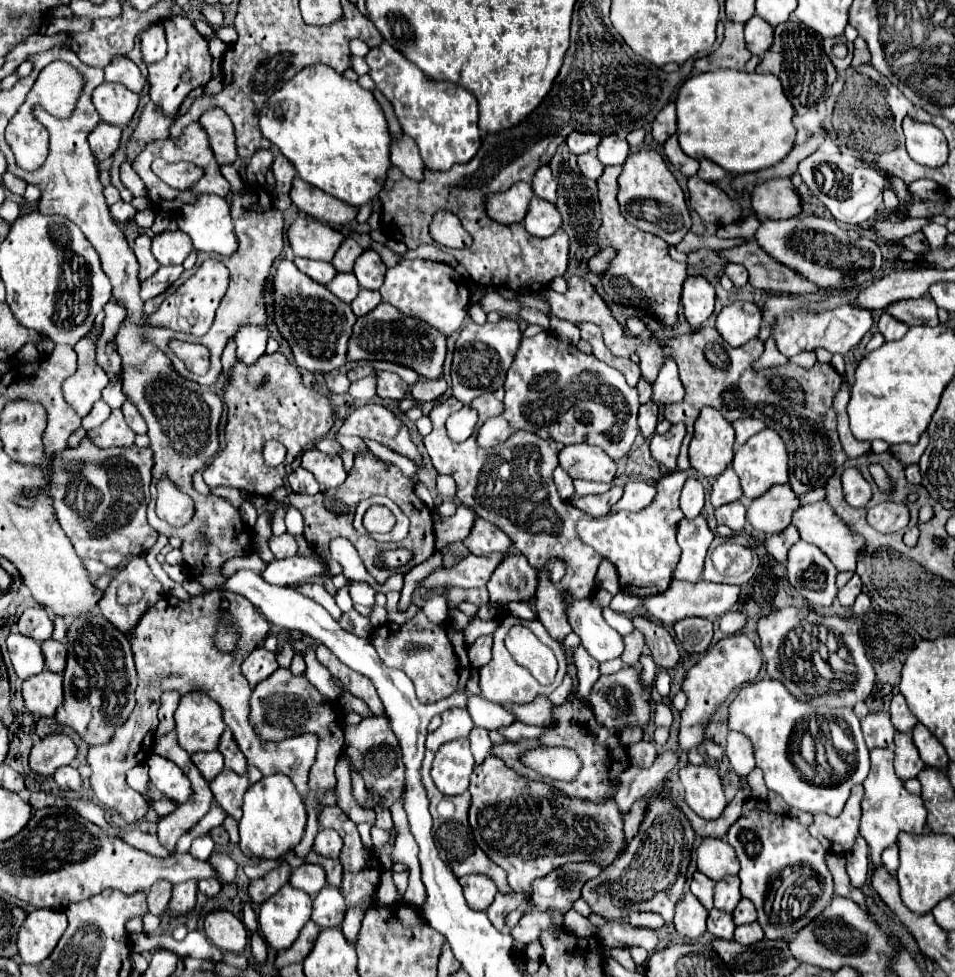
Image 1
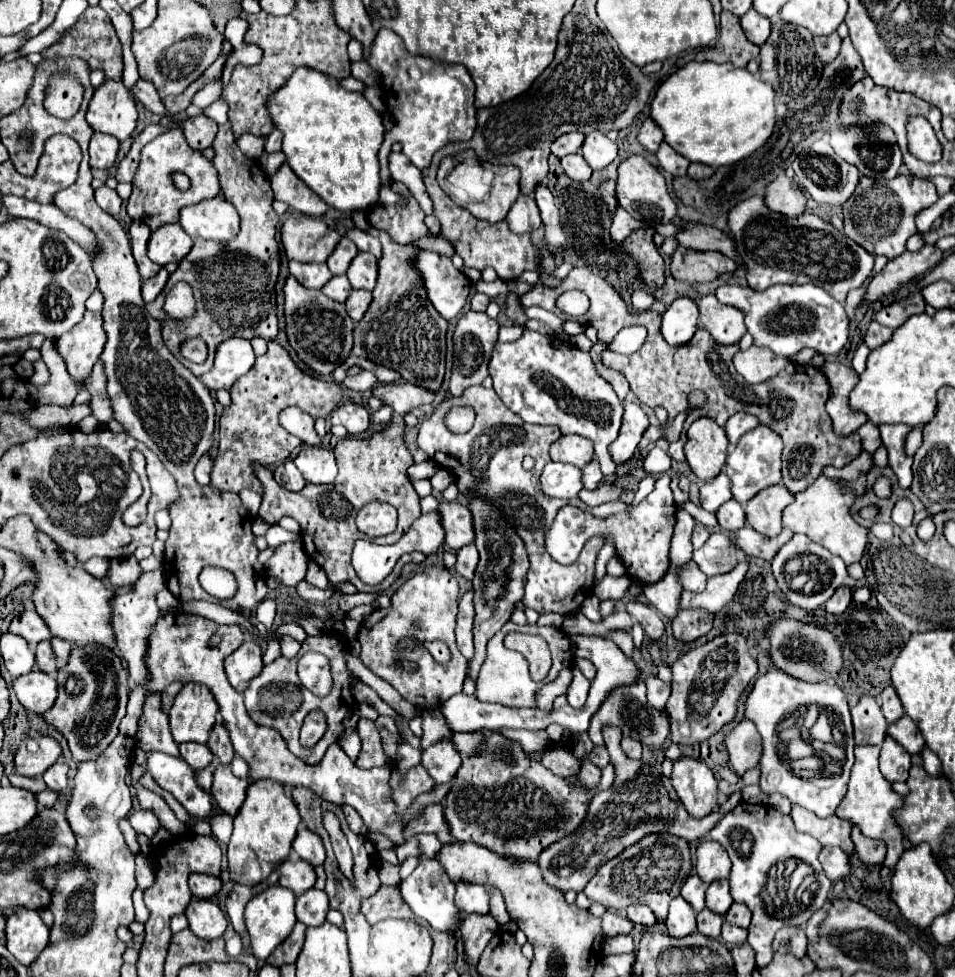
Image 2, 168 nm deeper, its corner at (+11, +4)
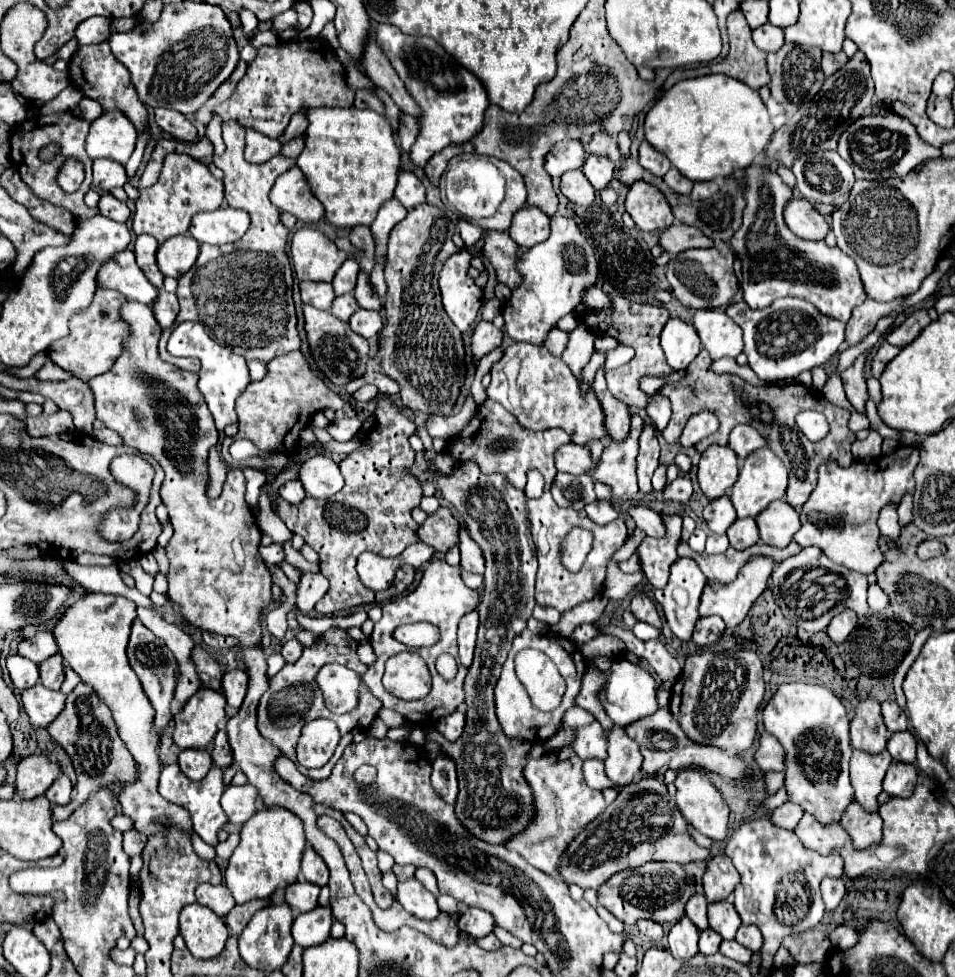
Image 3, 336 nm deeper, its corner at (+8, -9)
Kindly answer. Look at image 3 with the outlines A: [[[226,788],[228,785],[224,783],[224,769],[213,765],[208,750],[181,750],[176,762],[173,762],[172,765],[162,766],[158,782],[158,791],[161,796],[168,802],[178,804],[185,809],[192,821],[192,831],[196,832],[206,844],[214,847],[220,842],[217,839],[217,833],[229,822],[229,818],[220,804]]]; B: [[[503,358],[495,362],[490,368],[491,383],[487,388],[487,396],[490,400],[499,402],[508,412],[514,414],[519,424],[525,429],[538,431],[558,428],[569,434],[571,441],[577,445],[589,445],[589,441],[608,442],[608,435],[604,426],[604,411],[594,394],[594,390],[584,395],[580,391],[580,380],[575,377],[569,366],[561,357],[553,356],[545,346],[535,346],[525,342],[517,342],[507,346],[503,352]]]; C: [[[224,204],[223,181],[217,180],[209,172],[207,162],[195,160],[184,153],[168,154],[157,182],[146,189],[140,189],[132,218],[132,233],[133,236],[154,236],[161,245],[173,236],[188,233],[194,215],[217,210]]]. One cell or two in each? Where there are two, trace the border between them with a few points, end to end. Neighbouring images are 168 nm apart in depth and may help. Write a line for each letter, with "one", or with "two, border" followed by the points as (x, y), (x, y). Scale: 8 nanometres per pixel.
A: two, border (176, 761), (178, 767), (190, 779), (197, 781), (207, 773), (212, 764)
B: one
C: one

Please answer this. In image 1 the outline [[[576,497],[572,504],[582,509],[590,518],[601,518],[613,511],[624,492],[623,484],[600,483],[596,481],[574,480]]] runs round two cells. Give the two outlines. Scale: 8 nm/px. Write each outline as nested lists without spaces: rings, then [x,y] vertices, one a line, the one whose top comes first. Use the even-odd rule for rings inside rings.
[[[574,480],[576,496],[587,496],[603,494],[612,488],[613,484],[600,483],[596,481]]]
[[[613,484],[612,488],[603,494],[576,496],[572,499],[572,504],[582,509],[590,518],[601,518],[613,511],[623,492],[623,484],[620,484],[619,487],[617,484]]]

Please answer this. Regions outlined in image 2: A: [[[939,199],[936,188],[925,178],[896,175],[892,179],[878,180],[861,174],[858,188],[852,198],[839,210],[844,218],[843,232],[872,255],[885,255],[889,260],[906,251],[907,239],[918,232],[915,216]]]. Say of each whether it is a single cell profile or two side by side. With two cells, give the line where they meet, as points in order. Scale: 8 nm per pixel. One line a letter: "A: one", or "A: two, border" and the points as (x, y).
A: one

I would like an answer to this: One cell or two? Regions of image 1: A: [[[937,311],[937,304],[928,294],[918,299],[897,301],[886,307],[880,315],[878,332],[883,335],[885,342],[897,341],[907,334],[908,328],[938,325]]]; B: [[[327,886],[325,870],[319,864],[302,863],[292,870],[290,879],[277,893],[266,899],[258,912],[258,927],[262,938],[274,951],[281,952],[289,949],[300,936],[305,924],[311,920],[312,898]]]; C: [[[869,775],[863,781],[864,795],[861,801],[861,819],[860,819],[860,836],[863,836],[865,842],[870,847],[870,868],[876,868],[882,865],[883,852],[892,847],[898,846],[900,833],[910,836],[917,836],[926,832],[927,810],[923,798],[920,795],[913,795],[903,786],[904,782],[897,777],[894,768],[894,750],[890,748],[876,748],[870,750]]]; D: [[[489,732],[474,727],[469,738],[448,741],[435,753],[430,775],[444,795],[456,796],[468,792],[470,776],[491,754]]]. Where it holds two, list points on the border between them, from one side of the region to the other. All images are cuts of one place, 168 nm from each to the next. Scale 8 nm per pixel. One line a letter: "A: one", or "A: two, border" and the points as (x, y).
A: two, border (884, 312), (886, 311), (897, 318), (907, 328)
B: two, border (288, 881), (294, 888), (303, 890), (311, 898)
C: one
D: two, border (468, 738), (470, 753), (474, 767)

